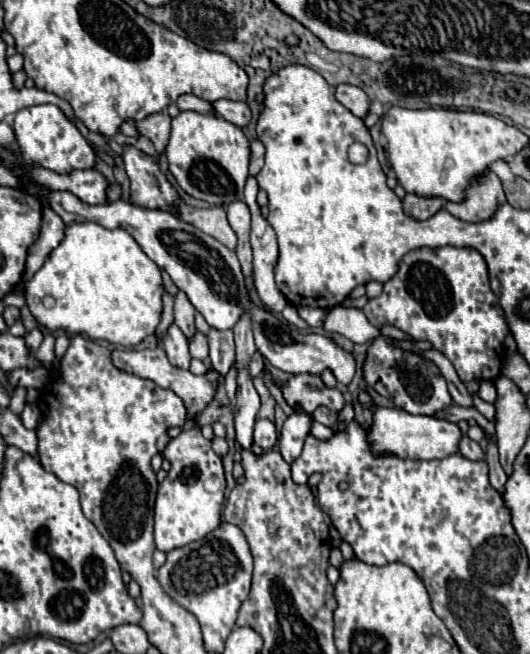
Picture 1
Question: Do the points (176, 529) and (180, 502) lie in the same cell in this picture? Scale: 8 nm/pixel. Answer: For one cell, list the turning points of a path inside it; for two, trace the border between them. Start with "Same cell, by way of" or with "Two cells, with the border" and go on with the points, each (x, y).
Same cell, by way of (186, 510)

